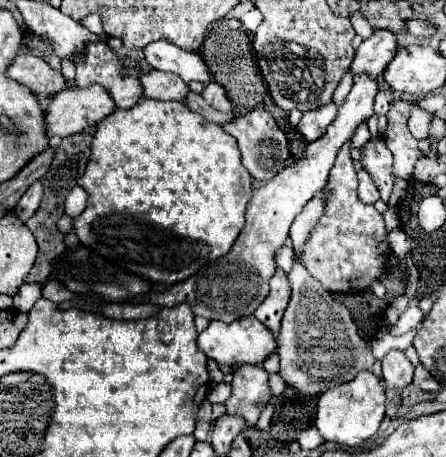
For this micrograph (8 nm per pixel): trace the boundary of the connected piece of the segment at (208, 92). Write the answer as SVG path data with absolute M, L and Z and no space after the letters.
M210 82L210 84L204 86L202 98L204 98L210 106L214 106L216 110L222 110L222 112L230 112L230 110L232 110L230 100L226 98L226 92L224 92L222 86L218 86L216 82Z

